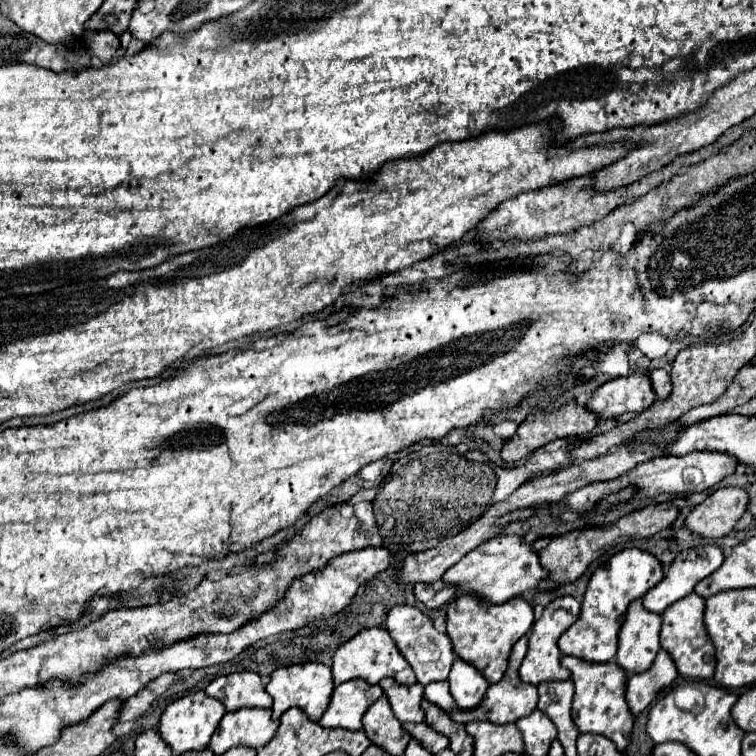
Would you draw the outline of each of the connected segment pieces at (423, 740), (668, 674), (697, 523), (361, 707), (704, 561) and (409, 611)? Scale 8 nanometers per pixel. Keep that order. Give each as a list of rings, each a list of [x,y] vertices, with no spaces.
[[[409,722],[409,724],[403,724],[403,728],[405,728],[405,732],[409,732],[423,748],[427,748],[431,754],[437,754],[437,752],[441,752],[441,750],[445,750],[445,748],[449,746],[447,736],[431,730],[431,728],[429,728],[427,724],[423,724],[423,722],[421,722],[421,724]]]
[[[659,650],[653,666],[647,672],[633,674],[627,680],[625,700],[629,704],[629,710],[633,716],[641,714],[661,690],[669,688],[677,678],[677,668],[671,656],[665,650]]]
[[[717,488],[685,518],[685,528],[705,538],[723,538],[747,510],[749,496],[743,488]]]
[[[349,680],[335,686],[329,706],[321,716],[319,724],[323,728],[347,728],[361,730],[361,718],[365,710],[383,694],[381,686],[371,686],[365,680]]]
[[[697,546],[683,550],[673,560],[667,576],[643,596],[643,604],[649,612],[661,614],[673,602],[693,592],[695,584],[713,574],[723,564],[723,552],[717,546]]]
[[[393,606],[387,612],[385,628],[391,634],[391,638],[395,640],[399,652],[403,654],[403,658],[411,664],[411,668],[417,674],[417,680],[421,684],[447,680],[449,670],[455,662],[455,652],[453,652],[451,640],[449,640],[447,634],[437,632],[433,622],[419,608],[415,608],[415,606]]]

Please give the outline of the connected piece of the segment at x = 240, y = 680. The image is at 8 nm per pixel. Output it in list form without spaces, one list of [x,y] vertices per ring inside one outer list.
[[[235,672],[215,678],[205,694],[219,700],[227,712],[241,708],[271,708],[271,696],[267,694],[261,678],[255,672]]]

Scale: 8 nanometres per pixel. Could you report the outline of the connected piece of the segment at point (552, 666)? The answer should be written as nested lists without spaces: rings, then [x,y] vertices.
[[[573,596],[557,598],[549,606],[545,606],[543,616],[539,620],[535,620],[535,624],[529,632],[529,650],[527,650],[527,656],[521,664],[521,668],[519,668],[519,676],[523,682],[537,686],[537,684],[547,682],[547,680],[567,680],[571,676],[571,672],[561,668],[561,664],[559,664],[561,652],[557,648],[557,640],[579,618],[579,610],[581,610],[581,604]]]

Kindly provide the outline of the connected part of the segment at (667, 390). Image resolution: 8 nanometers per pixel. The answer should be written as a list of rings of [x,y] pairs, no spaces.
[[[653,370],[653,372],[649,374],[649,378],[651,378],[651,382],[653,382],[655,394],[657,394],[661,400],[665,400],[665,398],[671,394],[671,390],[673,390],[673,384],[671,384],[671,380],[669,380],[669,374],[667,374],[665,370]]]

